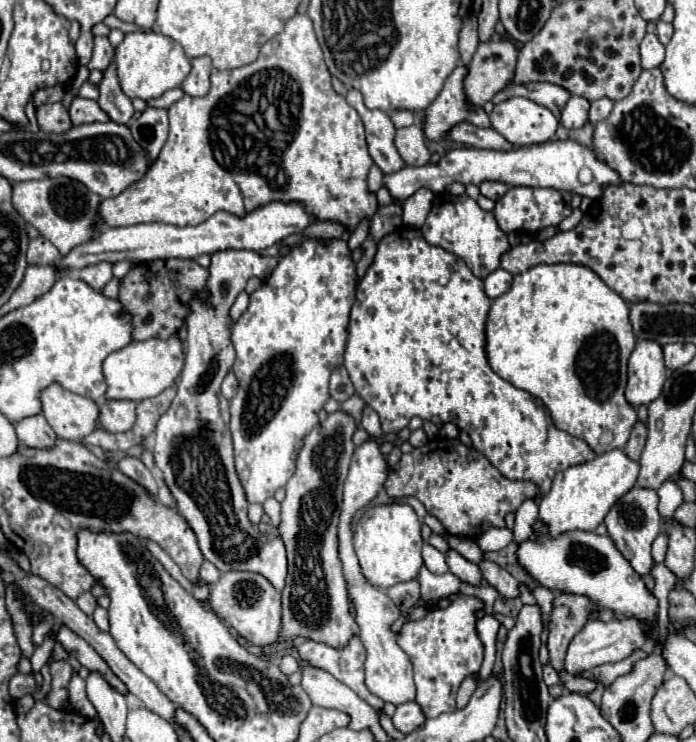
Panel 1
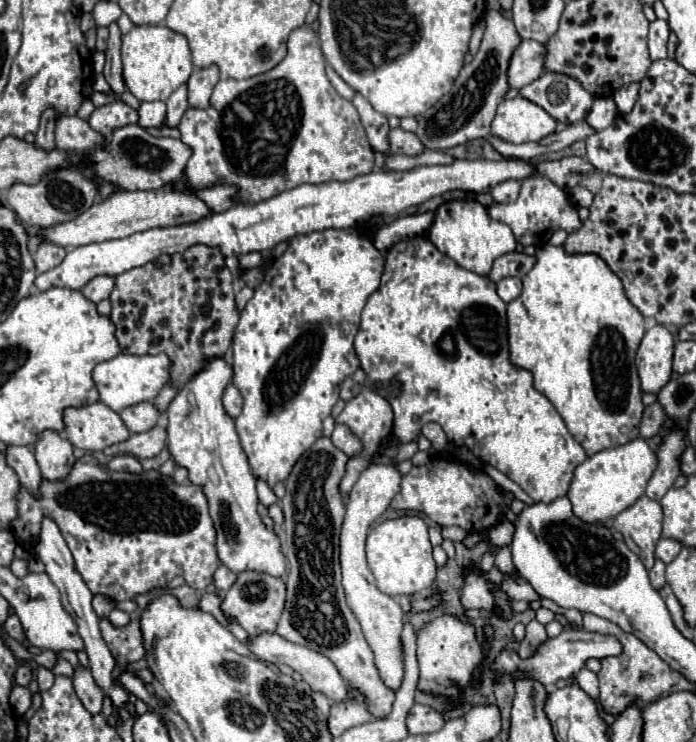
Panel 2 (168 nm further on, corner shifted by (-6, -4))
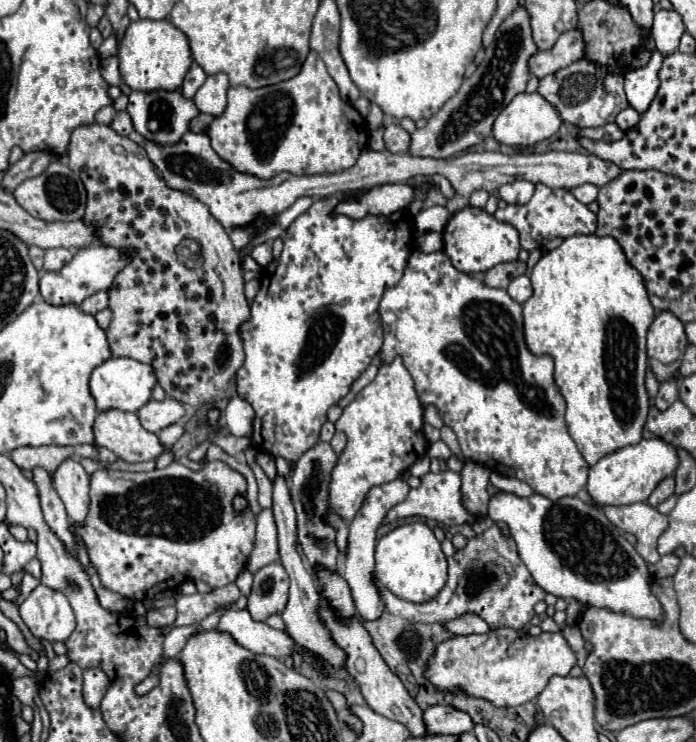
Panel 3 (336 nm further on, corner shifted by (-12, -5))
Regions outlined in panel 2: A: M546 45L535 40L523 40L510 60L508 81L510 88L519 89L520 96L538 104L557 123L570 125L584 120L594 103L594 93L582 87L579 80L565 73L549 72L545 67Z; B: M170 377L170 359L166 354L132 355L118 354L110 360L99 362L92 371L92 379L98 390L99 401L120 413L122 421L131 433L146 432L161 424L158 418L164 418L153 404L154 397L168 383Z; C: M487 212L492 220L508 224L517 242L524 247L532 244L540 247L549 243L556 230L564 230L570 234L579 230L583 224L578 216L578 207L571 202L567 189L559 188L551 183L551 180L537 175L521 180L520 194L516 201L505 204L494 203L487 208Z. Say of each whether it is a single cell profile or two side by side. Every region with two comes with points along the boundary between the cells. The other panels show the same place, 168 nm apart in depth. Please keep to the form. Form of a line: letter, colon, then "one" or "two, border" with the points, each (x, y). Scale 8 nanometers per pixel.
A: two, border (546, 70), (542, 75), (519, 89)
B: two, border (152, 403), (150, 401), (139, 401), (126, 406), (120, 412)
C: one

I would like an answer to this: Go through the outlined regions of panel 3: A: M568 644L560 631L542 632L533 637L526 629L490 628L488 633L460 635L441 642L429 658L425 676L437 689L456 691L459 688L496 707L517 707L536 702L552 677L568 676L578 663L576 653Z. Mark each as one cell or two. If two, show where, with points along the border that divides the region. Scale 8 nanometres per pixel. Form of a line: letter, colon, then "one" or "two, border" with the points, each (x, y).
A: one

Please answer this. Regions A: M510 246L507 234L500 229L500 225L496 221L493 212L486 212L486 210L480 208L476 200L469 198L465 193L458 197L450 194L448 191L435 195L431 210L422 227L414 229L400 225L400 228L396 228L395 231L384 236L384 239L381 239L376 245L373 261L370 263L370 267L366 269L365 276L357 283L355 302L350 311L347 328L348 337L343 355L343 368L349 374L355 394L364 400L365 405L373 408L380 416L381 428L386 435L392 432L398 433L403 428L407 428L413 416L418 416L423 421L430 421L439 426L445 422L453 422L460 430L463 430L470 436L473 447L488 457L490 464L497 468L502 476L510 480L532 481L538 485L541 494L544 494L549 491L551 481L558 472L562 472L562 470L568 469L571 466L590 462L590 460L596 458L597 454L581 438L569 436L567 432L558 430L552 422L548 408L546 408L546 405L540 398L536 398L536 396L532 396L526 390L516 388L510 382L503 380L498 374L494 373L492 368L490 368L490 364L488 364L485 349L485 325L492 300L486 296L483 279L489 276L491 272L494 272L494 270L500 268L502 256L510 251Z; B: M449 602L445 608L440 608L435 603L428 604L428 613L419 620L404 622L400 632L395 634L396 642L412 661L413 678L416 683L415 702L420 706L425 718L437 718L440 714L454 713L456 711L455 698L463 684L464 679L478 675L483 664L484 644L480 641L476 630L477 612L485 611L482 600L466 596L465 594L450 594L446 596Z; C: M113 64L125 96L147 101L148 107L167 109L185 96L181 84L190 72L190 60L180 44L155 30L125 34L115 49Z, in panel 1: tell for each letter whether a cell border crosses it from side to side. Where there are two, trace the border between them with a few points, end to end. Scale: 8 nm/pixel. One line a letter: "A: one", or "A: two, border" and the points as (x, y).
A: two, border (419, 228), (423, 237), (429, 243), (443, 247), (457, 255), (475, 275), (482, 279)
B: one
C: two, border (180, 87), (168, 89), (159, 97), (147, 101)

